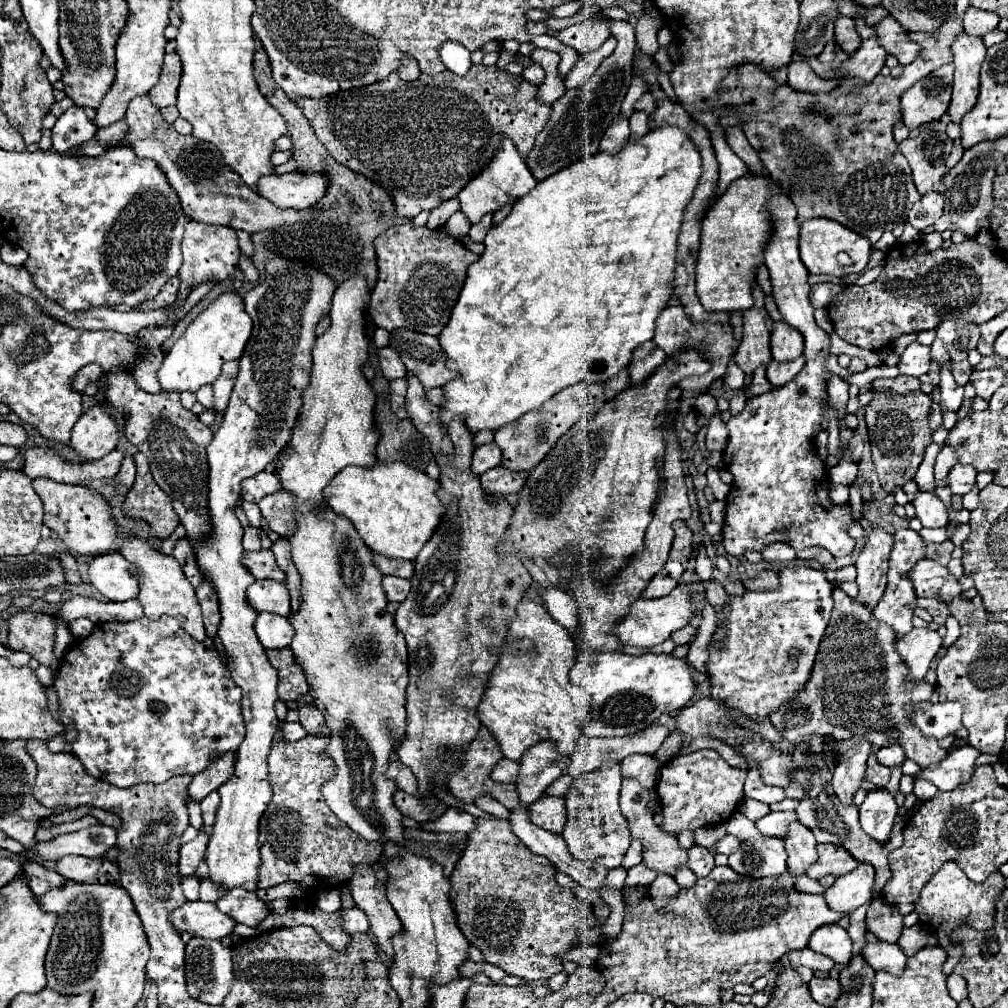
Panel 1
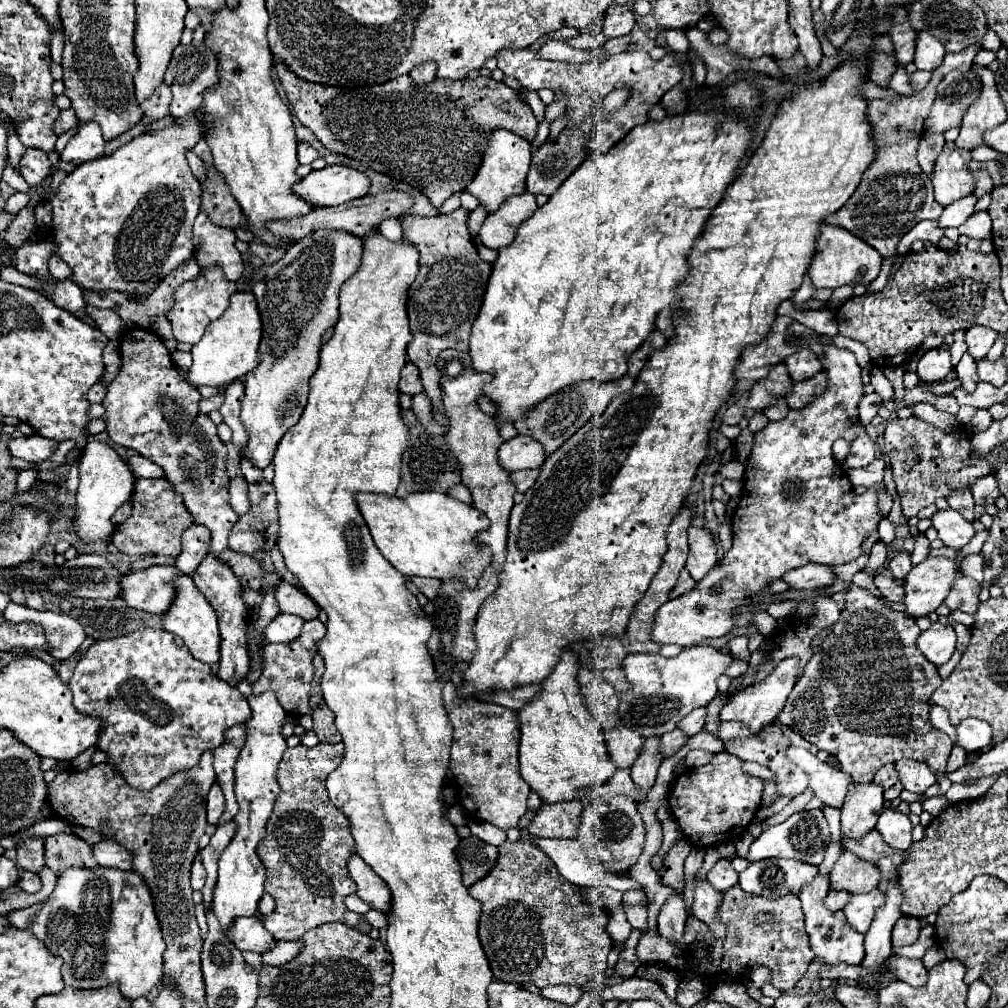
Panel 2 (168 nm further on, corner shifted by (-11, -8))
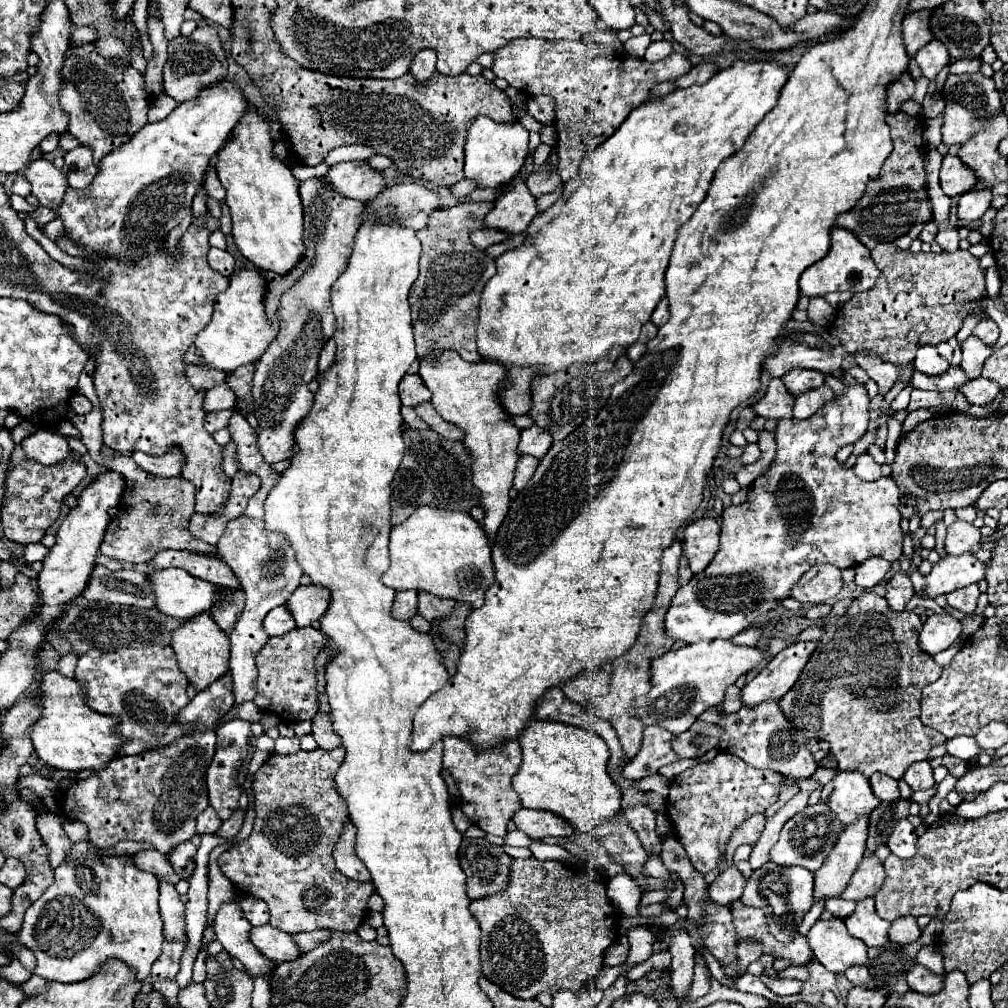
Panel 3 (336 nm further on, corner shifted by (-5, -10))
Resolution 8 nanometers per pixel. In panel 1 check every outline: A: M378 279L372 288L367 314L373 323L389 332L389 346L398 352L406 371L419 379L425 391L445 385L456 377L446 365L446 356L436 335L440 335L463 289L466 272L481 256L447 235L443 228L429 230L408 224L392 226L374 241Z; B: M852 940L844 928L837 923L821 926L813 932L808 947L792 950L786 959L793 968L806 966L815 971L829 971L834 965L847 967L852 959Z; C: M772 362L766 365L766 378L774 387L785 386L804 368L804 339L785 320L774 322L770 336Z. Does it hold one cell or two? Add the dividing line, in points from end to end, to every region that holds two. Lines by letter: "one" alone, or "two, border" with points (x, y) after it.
A: two, border (389, 333), (397, 327), (409, 327), (435, 335)
B: two, border (808, 946), (811, 950), (826, 955), (834, 964)
C: two, border (802, 355), (786, 361), (772, 360)

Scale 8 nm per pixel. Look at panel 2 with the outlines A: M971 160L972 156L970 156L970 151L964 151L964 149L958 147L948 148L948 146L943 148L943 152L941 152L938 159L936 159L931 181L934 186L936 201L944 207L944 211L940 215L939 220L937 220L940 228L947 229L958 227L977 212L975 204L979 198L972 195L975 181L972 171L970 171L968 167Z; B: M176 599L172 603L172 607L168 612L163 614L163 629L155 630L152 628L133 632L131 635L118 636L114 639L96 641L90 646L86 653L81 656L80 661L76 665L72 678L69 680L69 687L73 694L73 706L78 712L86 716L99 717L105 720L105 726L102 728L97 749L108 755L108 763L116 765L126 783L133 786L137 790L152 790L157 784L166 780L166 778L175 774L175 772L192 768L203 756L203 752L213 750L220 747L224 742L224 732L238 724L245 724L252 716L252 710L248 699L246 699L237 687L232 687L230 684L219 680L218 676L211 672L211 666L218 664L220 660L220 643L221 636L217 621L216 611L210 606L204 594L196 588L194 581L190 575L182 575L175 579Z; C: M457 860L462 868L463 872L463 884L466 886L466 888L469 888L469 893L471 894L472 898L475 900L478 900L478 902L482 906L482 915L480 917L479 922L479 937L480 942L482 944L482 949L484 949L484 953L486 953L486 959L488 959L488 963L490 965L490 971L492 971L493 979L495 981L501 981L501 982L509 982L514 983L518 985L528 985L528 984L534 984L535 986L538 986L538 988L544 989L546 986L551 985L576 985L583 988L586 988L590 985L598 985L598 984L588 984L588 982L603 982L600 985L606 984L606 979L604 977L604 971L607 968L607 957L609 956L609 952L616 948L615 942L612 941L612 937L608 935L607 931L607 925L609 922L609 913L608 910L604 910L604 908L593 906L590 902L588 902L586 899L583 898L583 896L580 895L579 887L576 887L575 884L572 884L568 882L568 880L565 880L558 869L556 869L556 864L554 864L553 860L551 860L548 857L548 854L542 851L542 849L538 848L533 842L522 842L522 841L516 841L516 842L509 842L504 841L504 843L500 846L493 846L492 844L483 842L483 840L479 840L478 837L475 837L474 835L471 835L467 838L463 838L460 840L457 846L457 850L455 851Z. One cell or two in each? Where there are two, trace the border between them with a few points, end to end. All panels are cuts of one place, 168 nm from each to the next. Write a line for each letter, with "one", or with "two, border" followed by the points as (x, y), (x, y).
A: two, border (971, 195), (960, 197), (944, 207)
B: two, border (162, 629), (166, 629), (176, 635), (196, 659), (204, 661), (209, 665)
C: two, border (499, 847), (498, 859), (495, 865), (484, 877), (469, 888)

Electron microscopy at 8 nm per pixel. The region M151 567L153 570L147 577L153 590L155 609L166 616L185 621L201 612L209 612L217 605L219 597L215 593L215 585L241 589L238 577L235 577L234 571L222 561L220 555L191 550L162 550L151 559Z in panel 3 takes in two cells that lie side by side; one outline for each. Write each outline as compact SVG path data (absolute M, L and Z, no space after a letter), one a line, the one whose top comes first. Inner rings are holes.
M162 550L151 559L151 567L155 570L182 568L195 578L231 589L241 589L238 577L235 577L234 571L222 561L220 555L191 550Z
M182 568L153 569L147 577L149 577L149 584L153 590L155 609L166 616L187 621L194 618L196 614L209 612L219 601L219 597L215 593L215 584L195 578L193 574L189 574Z

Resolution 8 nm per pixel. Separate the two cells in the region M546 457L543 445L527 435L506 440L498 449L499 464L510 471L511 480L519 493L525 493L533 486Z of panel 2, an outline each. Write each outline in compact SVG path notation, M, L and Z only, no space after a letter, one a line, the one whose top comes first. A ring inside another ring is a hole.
M527 435L506 440L498 449L499 464L510 473L527 468L540 468L546 457L543 445Z
M527 468L522 470L516 470L511 473L511 480L516 486L517 491L525 493L533 486L534 482L538 479L540 468Z

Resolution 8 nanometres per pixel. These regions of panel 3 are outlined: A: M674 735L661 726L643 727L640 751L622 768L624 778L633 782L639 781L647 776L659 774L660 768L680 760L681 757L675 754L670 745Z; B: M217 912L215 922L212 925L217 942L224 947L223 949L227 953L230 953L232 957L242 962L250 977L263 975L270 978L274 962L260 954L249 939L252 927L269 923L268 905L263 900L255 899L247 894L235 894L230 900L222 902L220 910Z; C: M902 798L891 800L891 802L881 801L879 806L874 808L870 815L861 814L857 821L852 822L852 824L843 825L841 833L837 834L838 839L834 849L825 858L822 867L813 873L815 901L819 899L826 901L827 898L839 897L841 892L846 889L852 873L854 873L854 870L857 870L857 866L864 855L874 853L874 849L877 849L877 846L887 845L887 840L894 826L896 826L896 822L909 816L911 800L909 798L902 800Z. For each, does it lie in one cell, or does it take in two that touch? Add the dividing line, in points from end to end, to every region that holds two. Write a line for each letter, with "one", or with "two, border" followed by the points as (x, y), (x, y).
A: one
B: two, border (238, 894), (241, 910), (253, 926)
C: two, border (869, 815), (865, 844), (866, 853)

